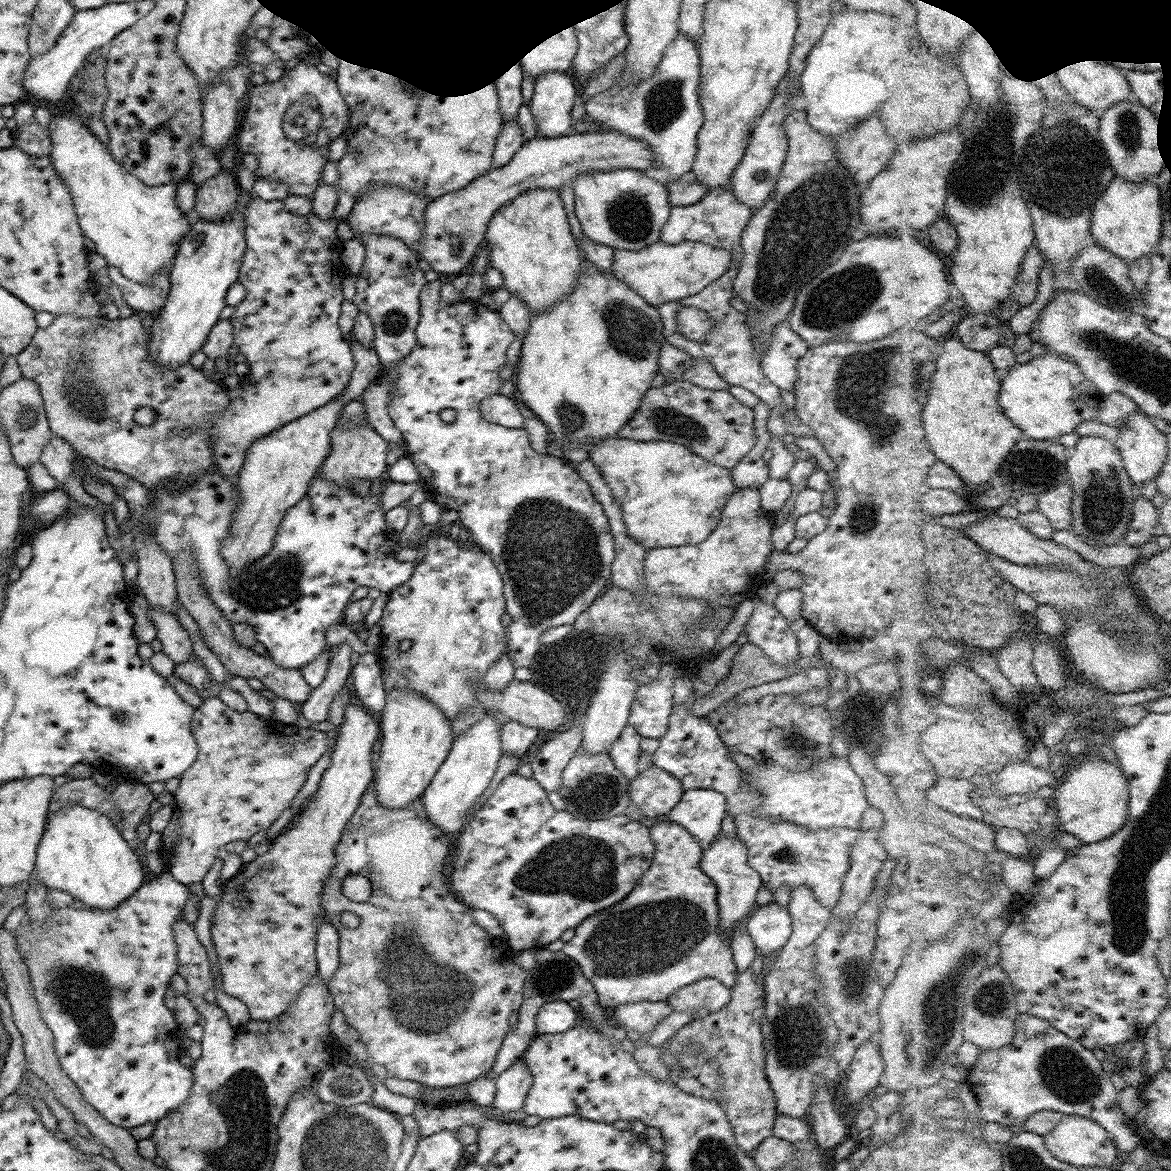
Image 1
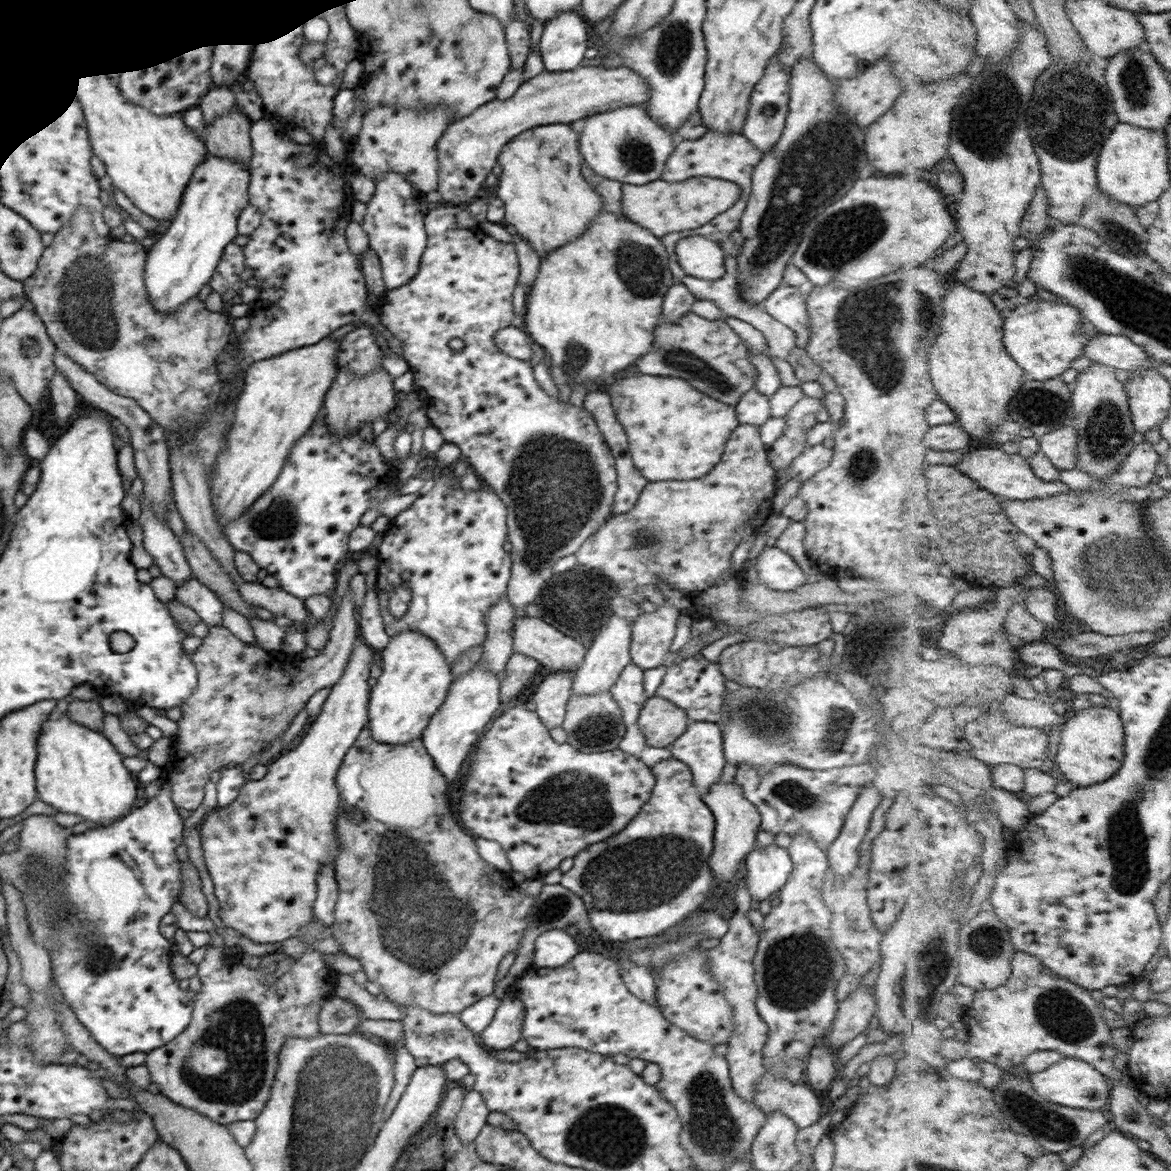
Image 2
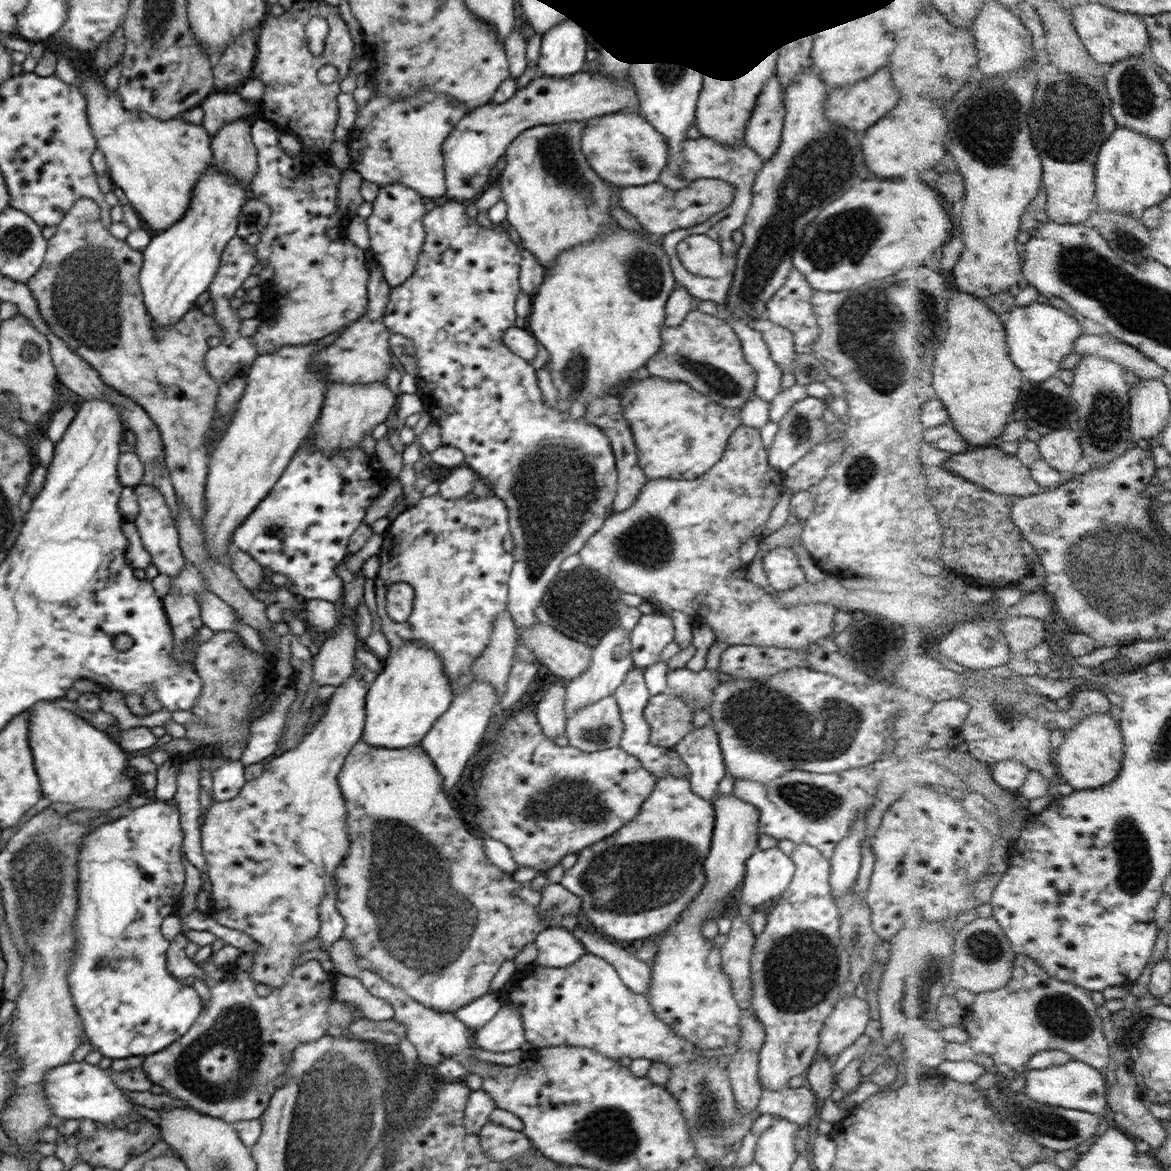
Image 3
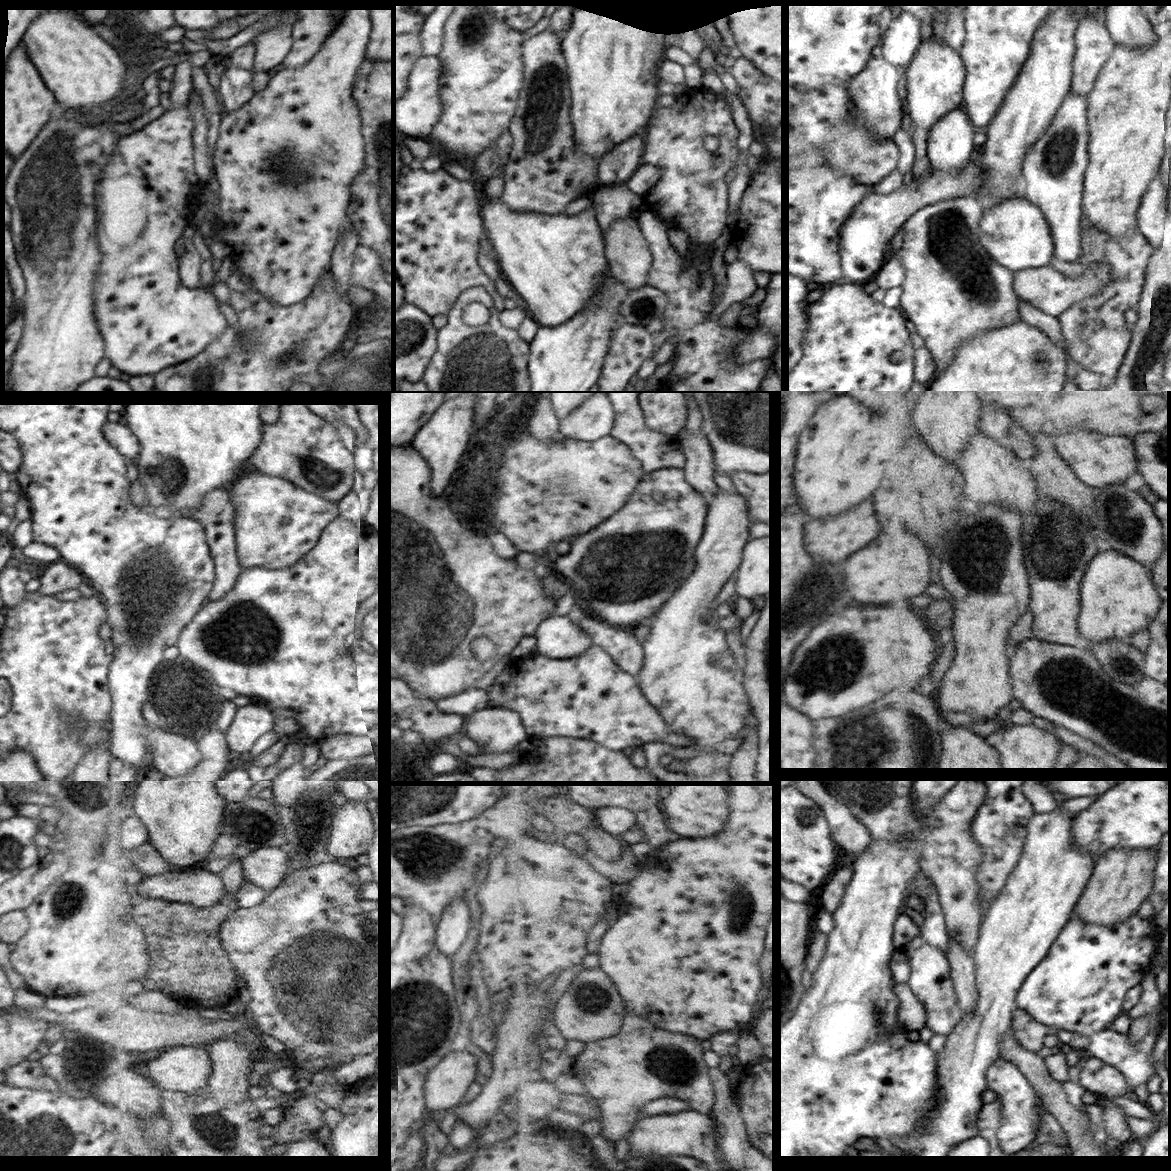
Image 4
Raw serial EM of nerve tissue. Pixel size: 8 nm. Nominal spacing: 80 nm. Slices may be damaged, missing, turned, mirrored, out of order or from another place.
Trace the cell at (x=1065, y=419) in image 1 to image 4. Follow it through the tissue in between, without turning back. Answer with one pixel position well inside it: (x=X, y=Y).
(x=1031, y=755)

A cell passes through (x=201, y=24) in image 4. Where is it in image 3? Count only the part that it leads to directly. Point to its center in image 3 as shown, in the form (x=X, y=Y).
(x=50, y=615)

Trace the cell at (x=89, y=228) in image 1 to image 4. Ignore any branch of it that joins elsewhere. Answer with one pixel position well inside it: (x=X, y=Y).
(x=556, y=263)

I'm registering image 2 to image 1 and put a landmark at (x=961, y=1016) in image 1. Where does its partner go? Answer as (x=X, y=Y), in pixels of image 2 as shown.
(x=956, y=953)

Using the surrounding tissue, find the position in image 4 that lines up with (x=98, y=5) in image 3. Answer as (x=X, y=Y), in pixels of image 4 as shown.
(x=482, y=97)

